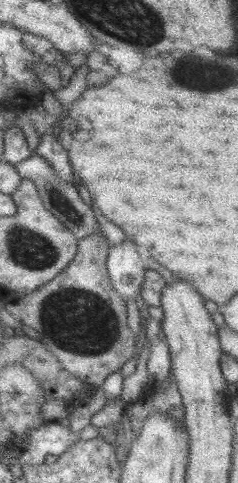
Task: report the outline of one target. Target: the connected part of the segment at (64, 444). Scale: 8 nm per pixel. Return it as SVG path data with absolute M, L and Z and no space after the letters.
M58 422L44 423L25 433L28 447L16 460L22 467L24 464L43 464L46 455L59 456L66 448L75 444L80 433L73 433L69 427L63 427Z

